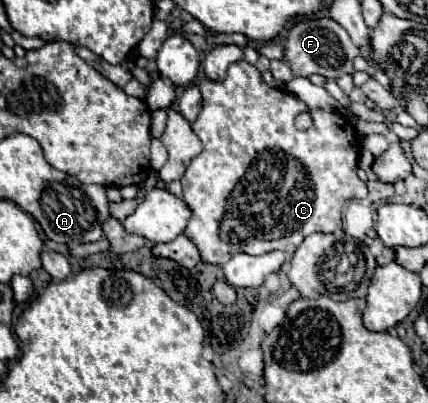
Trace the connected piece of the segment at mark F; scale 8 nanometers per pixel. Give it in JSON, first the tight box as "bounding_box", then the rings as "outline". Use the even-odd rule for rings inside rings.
{"bounding_box":[285,18,359,78],"outline":[[[311,18],[295,24],[289,30],[285,60],[289,62],[295,76],[311,76],[321,74],[325,78],[339,78],[343,74],[353,74],[353,60],[359,56],[359,48],[351,44],[347,30],[337,24],[333,18]]]}

